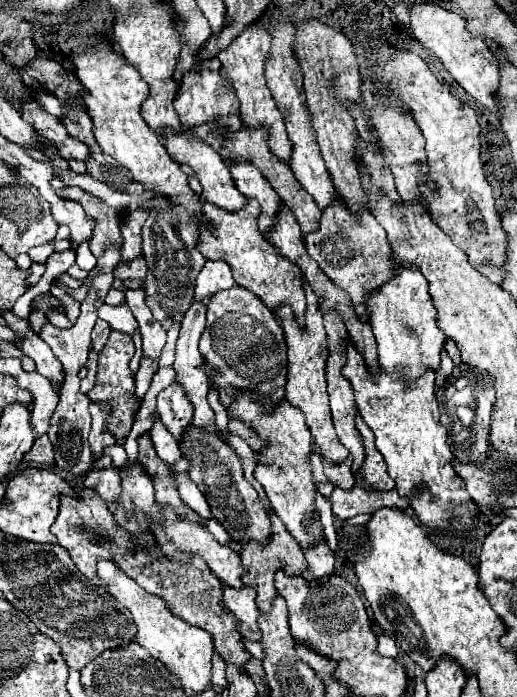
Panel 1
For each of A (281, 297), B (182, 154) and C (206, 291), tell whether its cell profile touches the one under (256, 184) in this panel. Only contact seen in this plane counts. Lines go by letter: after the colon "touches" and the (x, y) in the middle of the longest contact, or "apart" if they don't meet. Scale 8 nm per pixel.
A: touches (258, 216)
B: touches (234, 183)
C: apart

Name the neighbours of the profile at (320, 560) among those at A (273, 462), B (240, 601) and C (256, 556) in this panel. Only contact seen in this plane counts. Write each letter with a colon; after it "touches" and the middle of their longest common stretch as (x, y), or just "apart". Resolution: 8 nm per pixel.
A: touches (314, 544)
B: apart
C: touches (306, 562)

